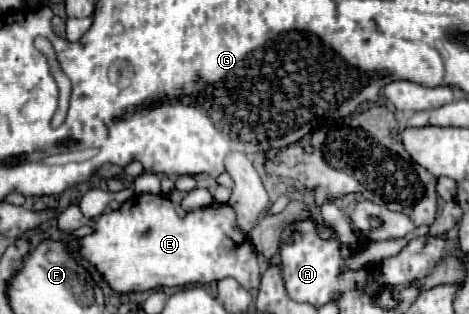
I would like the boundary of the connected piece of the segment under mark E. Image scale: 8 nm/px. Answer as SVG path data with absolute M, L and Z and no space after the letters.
M142 193L134 195L120 209L102 213L98 219L88 219L82 215L78 205L66 207L58 215L60 231L72 231L80 225L90 225L94 231L88 237L82 237L78 247L80 255L98 269L98 273L106 279L110 289L116 293L132 293L132 291L148 291L156 287L180 287L180 285L204 285L210 281L220 281L224 277L234 277L244 289L258 289L260 271L258 271L258 253L254 251L246 233L236 227L236 215L230 205L208 205L204 209L196 209L190 213L178 211L178 205L162 195Z

